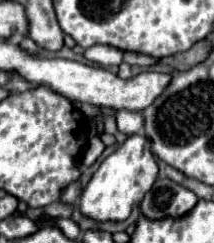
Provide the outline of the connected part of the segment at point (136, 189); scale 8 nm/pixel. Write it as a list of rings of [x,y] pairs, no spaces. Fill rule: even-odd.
[[[131,134],[111,156],[107,156],[101,162],[99,170],[93,174],[79,200],[79,208],[85,216],[105,222],[105,220],[125,220],[131,214],[131,208],[143,200],[143,196],[151,190],[151,186],[157,180],[159,166],[153,156],[151,144],[153,142],[147,136]]]

